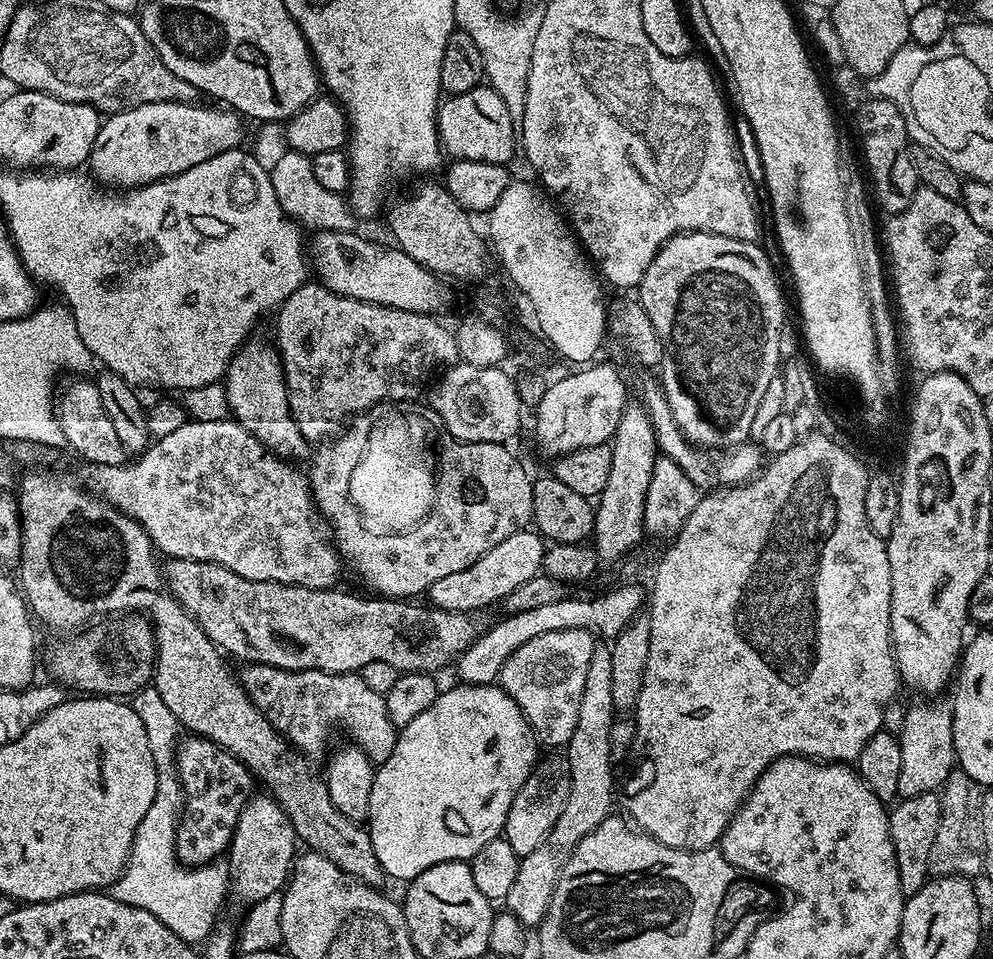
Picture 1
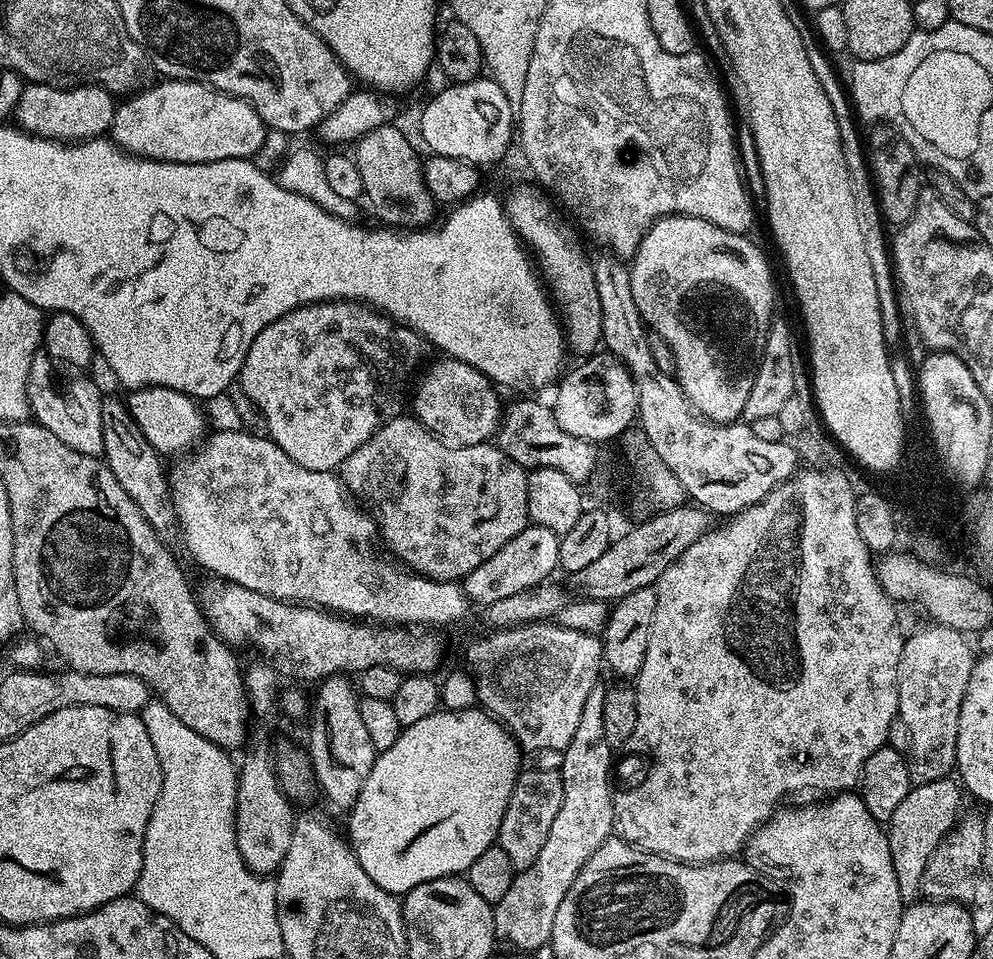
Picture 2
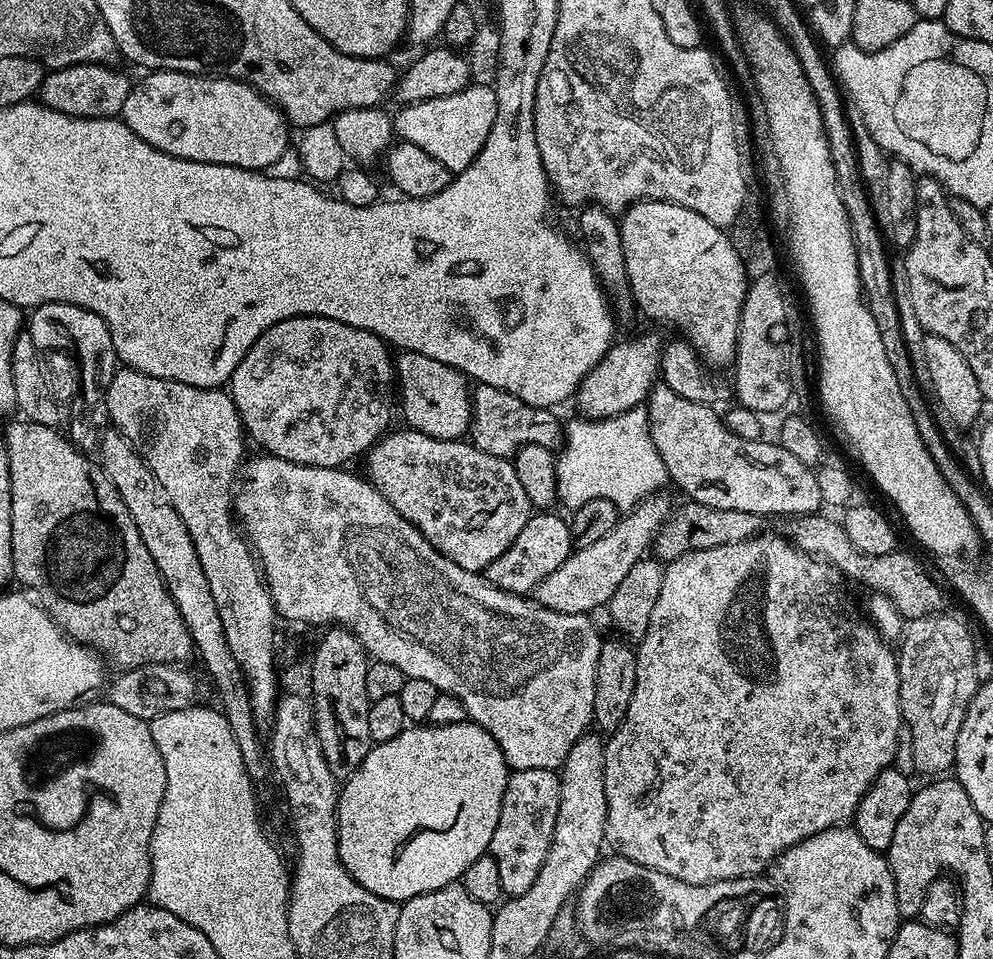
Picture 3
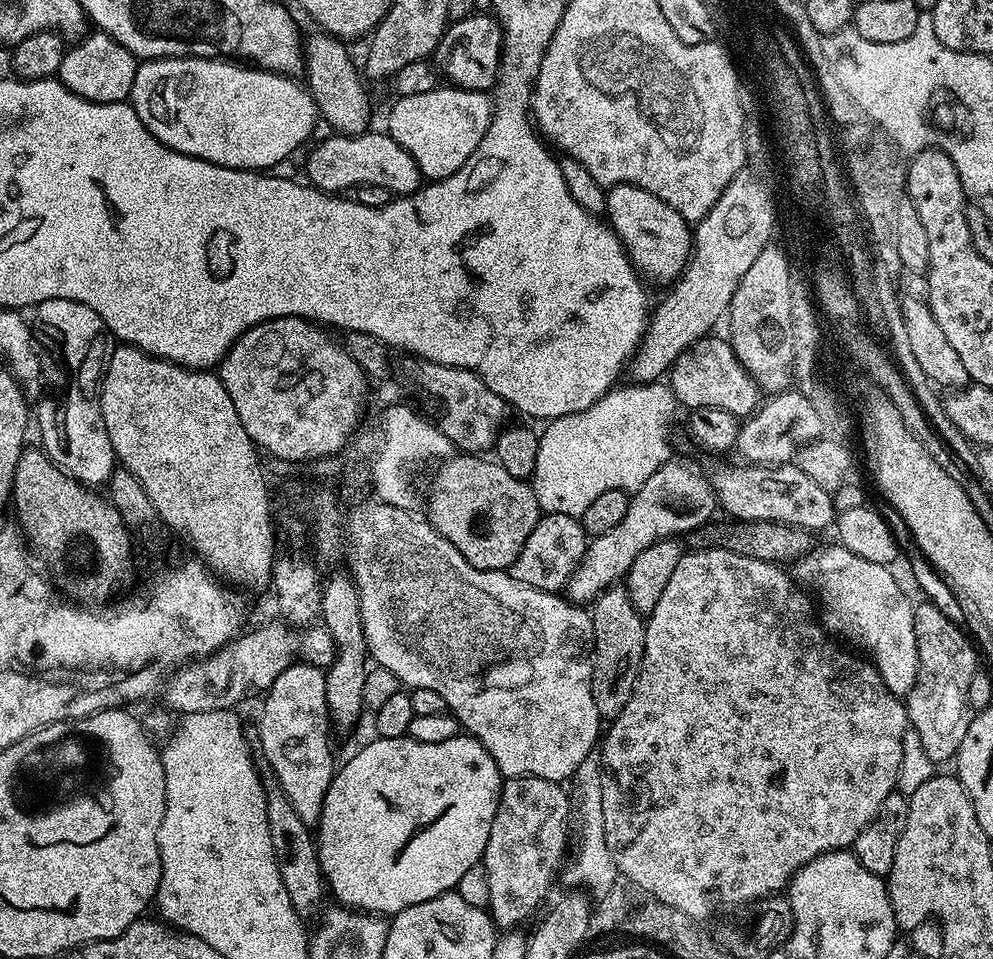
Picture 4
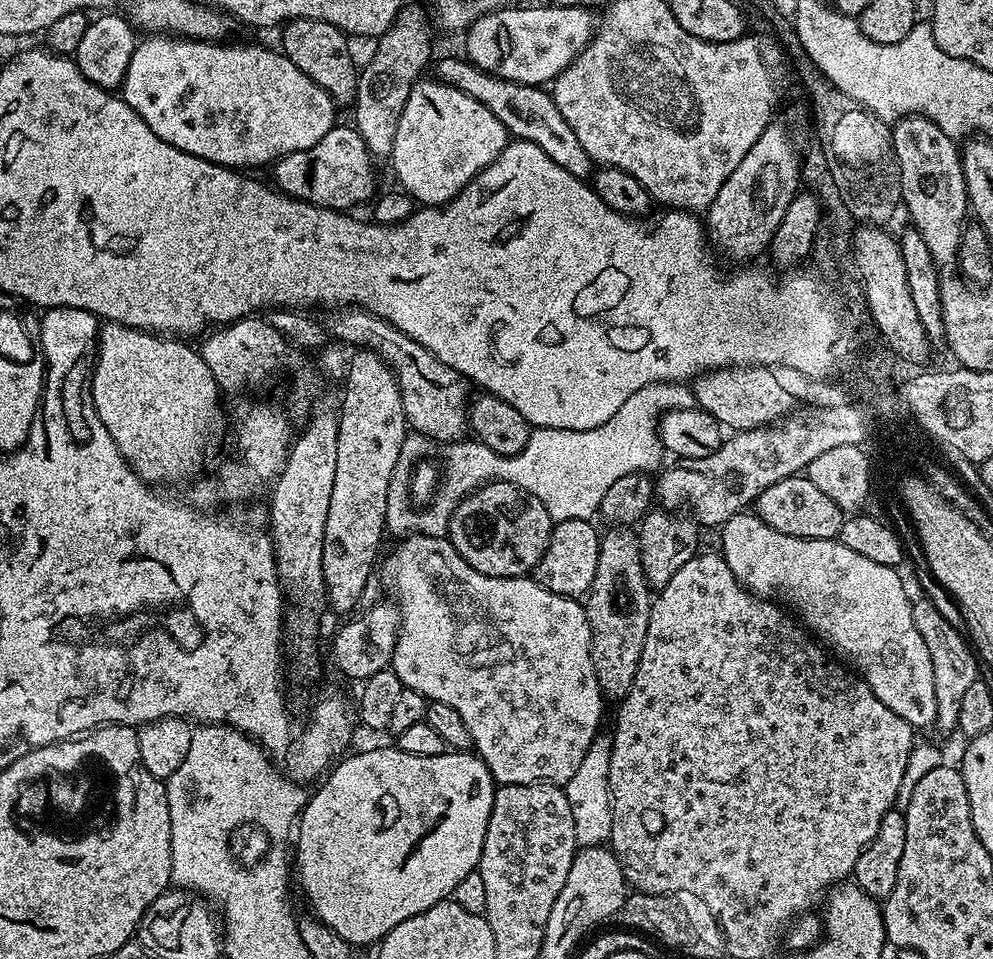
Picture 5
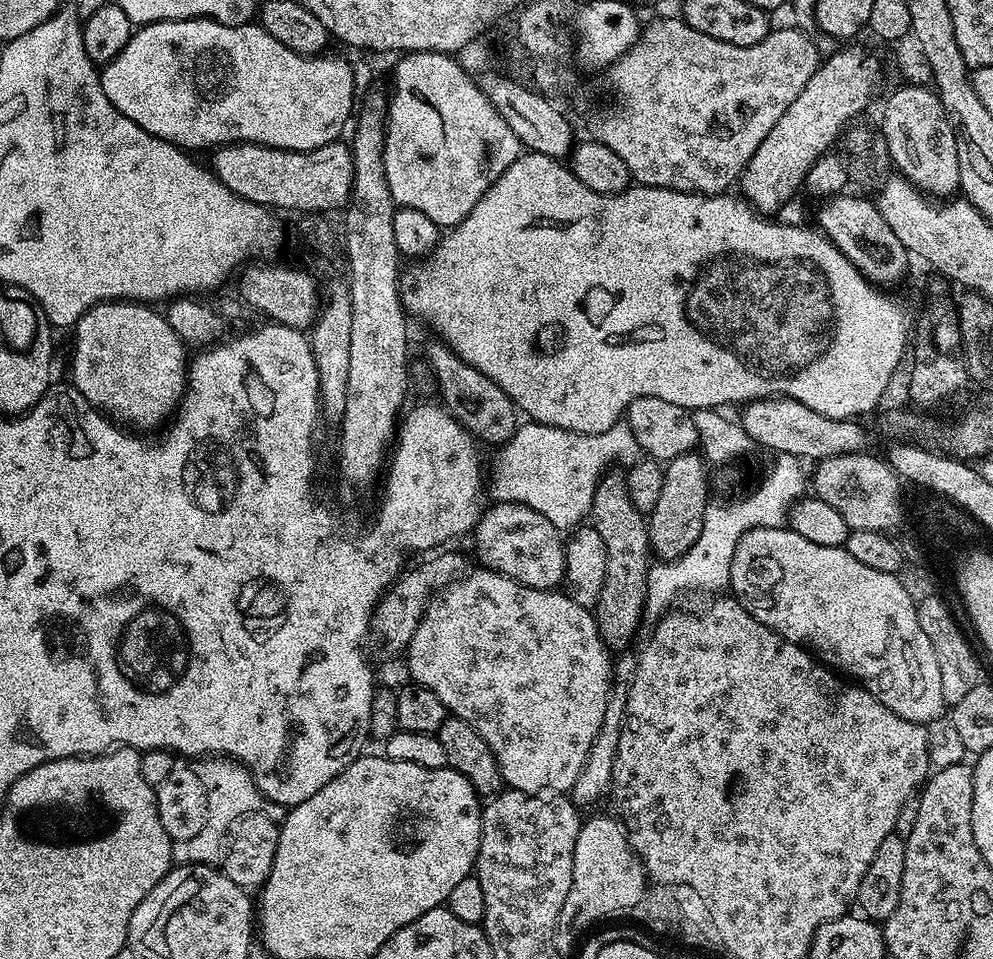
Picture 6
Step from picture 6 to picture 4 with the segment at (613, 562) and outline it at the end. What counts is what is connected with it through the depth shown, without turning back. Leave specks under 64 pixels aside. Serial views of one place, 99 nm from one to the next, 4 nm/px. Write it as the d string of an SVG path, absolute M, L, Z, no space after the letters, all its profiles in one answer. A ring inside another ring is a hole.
M624 586L607 588L590 605L592 613L592 693L601 721L611 722L630 702L644 653L645 617L630 602Z

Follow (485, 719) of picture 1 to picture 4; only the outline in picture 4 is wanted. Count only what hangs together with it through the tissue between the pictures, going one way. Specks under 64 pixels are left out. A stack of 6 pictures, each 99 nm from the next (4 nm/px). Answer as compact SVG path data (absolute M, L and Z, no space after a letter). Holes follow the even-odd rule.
M467 734L446 738L446 742L418 742L409 735L398 738L372 738L365 748L358 749L345 764L341 763L337 767L330 782L330 790L326 790L326 798L322 802L320 823L314 828L316 858L320 862L327 891L336 895L337 905L355 908L358 912L379 914L385 918L391 918L397 912L440 896L443 892L453 891L462 874L466 874L470 866L481 863L486 850L486 838L490 838L490 822L494 822L494 814L498 810L501 787L502 777L494 758L490 758L482 742Z

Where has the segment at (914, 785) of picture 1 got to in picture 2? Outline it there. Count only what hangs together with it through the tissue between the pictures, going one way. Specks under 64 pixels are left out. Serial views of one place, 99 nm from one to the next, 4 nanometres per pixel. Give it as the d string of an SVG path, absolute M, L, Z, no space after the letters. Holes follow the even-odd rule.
M935 622L927 626L905 639L898 670L898 719L906 722L906 730L910 730L906 759L913 785L938 782L953 775L958 750L958 714L974 663L972 648L964 641L967 640L965 633Z

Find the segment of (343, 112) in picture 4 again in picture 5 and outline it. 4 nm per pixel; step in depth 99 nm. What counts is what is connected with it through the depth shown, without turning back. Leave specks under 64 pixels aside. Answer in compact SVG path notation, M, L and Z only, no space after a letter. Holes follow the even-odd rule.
M298 18L297 20L287 21L283 25L284 33L280 36L279 47L282 49L286 58L302 70L326 94L330 94L337 105L351 105L356 98L356 82L358 79L358 64L352 57L352 48L349 37L338 26L330 26L330 22L321 20L311 20L310 18Z

